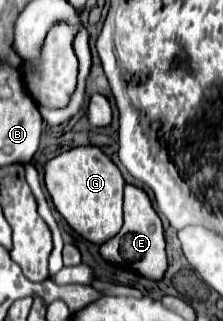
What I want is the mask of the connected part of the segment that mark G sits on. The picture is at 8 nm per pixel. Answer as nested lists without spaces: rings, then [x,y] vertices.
[[[78,146],[46,162],[46,188],[56,210],[82,238],[104,244],[122,228],[124,178],[116,164],[96,146]]]

